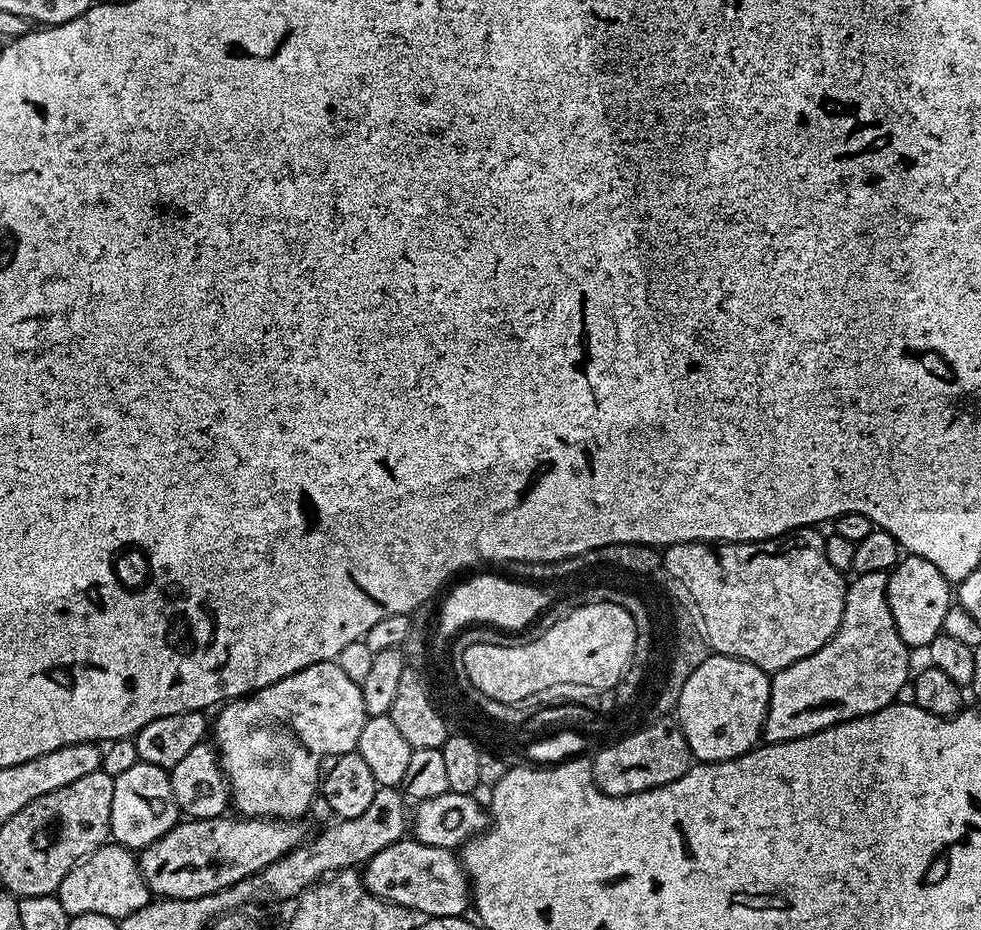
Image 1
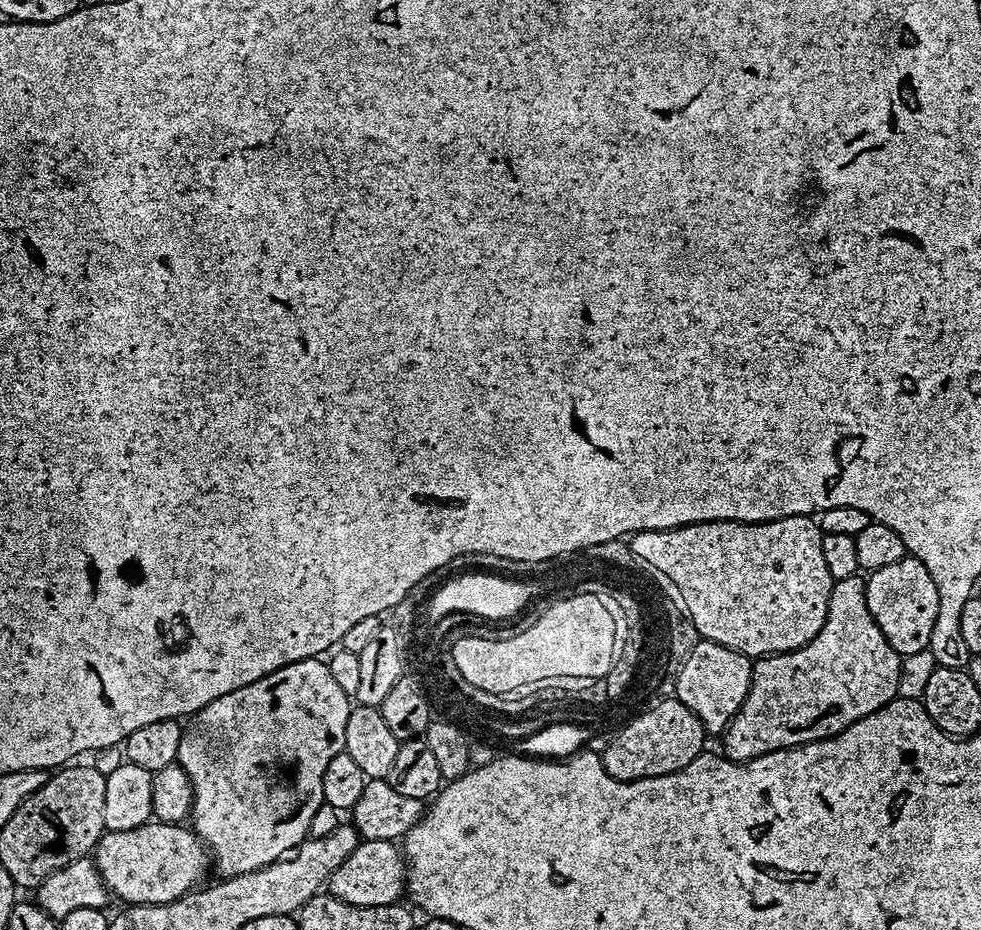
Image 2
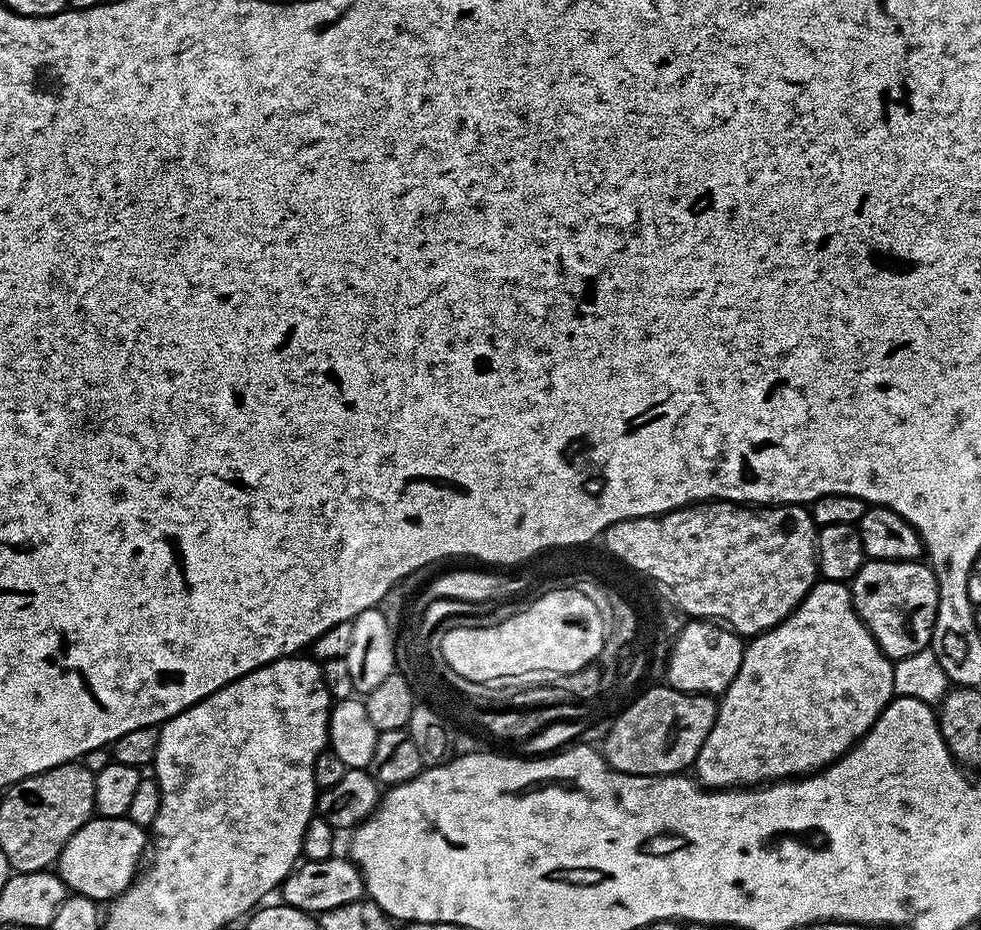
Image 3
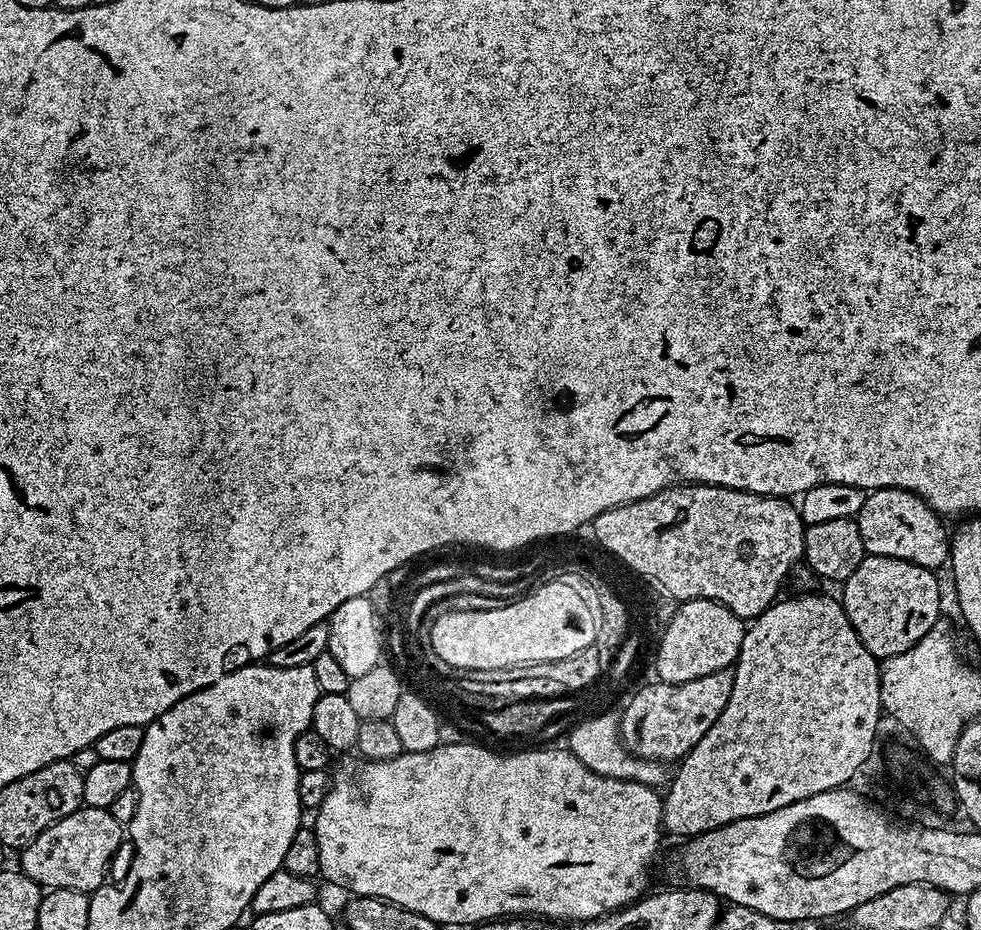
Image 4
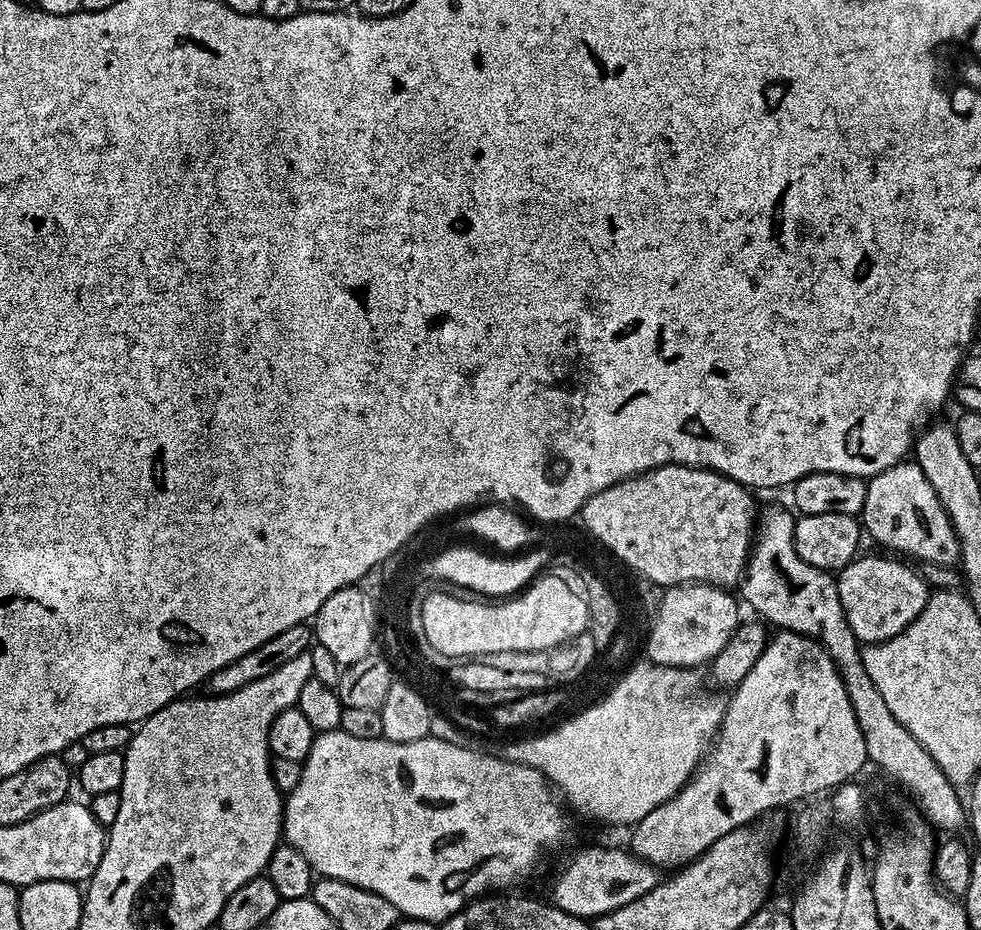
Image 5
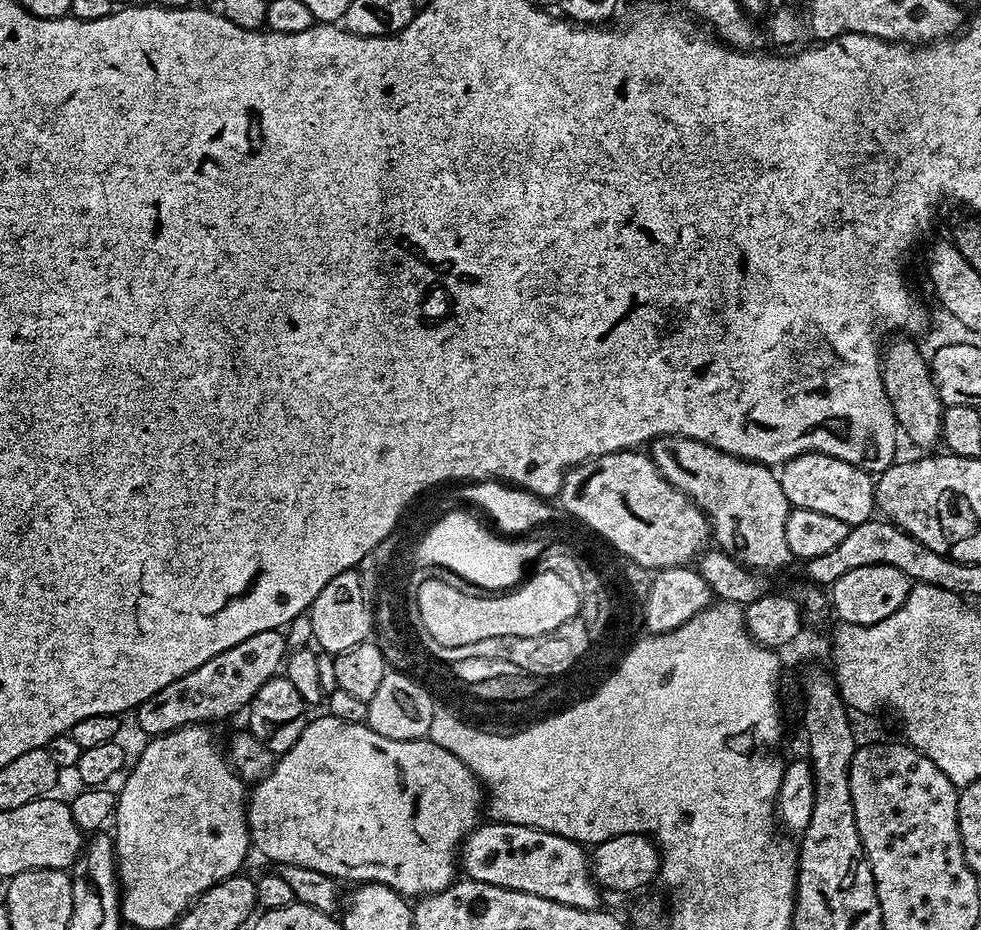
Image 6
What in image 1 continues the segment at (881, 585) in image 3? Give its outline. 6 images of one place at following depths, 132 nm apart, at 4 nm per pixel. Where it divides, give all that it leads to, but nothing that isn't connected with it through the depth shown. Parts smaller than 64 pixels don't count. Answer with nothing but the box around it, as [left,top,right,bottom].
[888,555,954,649]

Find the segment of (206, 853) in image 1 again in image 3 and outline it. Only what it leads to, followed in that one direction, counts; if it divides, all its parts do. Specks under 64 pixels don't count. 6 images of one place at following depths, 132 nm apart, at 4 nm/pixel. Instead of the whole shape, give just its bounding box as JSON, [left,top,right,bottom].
[54,815,150,902]

